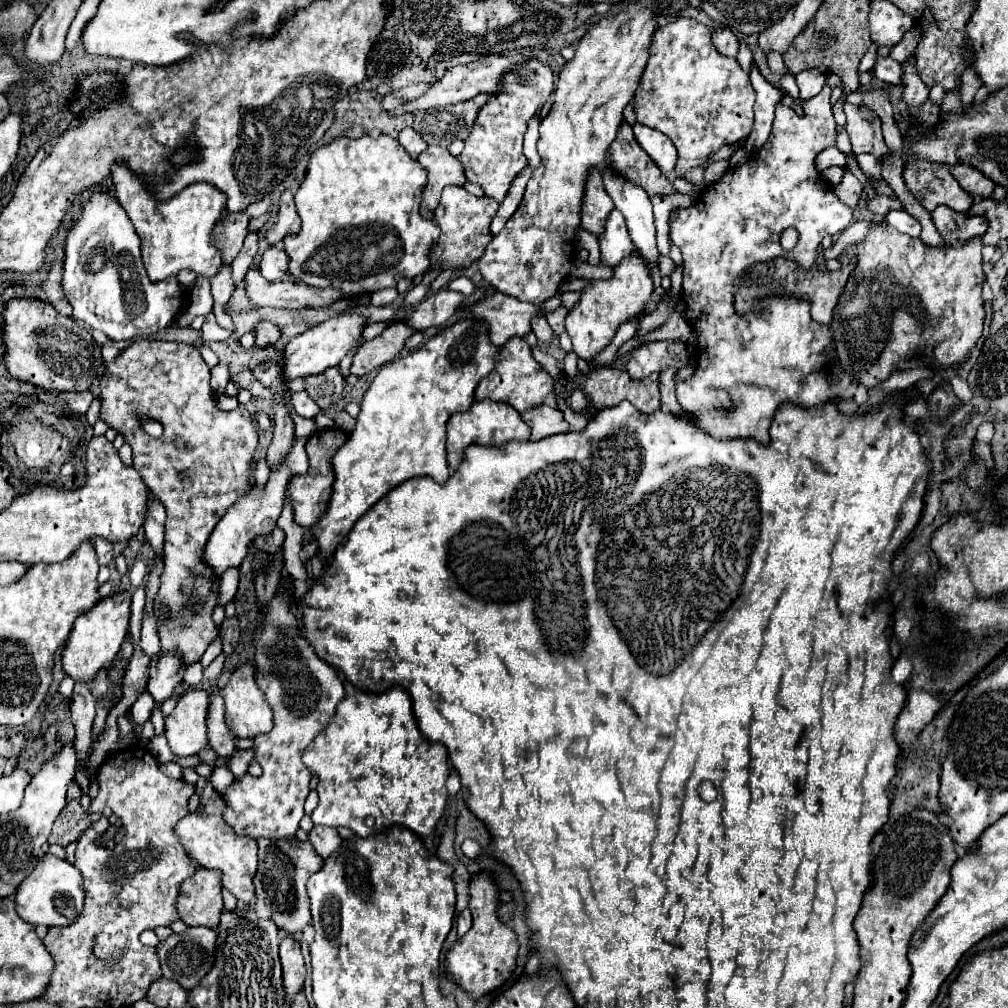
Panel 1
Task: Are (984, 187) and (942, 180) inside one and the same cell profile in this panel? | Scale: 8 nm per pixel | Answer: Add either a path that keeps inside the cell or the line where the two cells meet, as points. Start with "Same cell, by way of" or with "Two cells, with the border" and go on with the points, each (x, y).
Two cells, with the border (949, 166), (952, 175), (958, 180), (960, 187), (963, 187), (964, 191), (967, 191), (973, 198), (975, 198), (975, 200)

